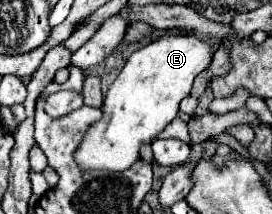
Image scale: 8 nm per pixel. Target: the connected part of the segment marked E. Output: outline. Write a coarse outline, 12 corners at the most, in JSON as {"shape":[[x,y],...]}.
{"shape":[[166,34],[132,52],[78,168],[128,170],[178,116],[210,40]]}

